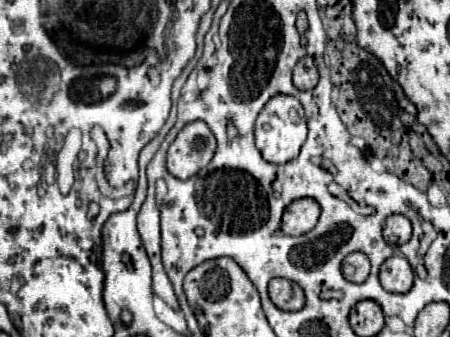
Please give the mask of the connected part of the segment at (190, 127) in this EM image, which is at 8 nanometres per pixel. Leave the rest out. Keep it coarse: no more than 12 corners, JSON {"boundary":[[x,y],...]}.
{"boundary":[[203,121],[187,123],[167,149],[167,171],[189,179],[215,153]]}

